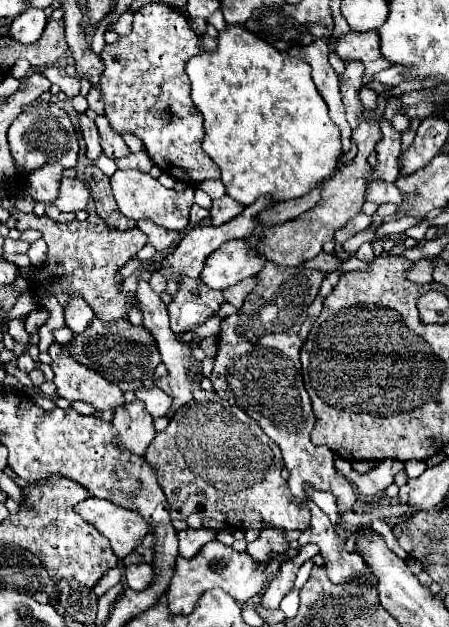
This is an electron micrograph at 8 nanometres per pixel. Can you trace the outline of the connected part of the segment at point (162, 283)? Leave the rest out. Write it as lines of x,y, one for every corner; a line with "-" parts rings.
154,271
151,275
149,284
153,291
157,293
158,295
161,295
161,293
165,292
167,290
167,282
164,276
158,272

